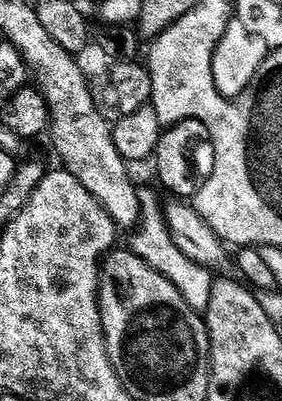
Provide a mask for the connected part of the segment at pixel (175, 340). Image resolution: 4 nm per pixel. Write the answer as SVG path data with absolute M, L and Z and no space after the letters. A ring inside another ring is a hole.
M114 248L101 266L101 294L99 295L101 326L105 336L107 355L115 367L115 375L119 375L119 379L124 385L182 385L185 381L189 381L189 320L195 317L193 305L185 298L185 295L187 295L186 290L177 286L175 282L169 281L164 272L152 264L149 266L139 254L121 248Z

